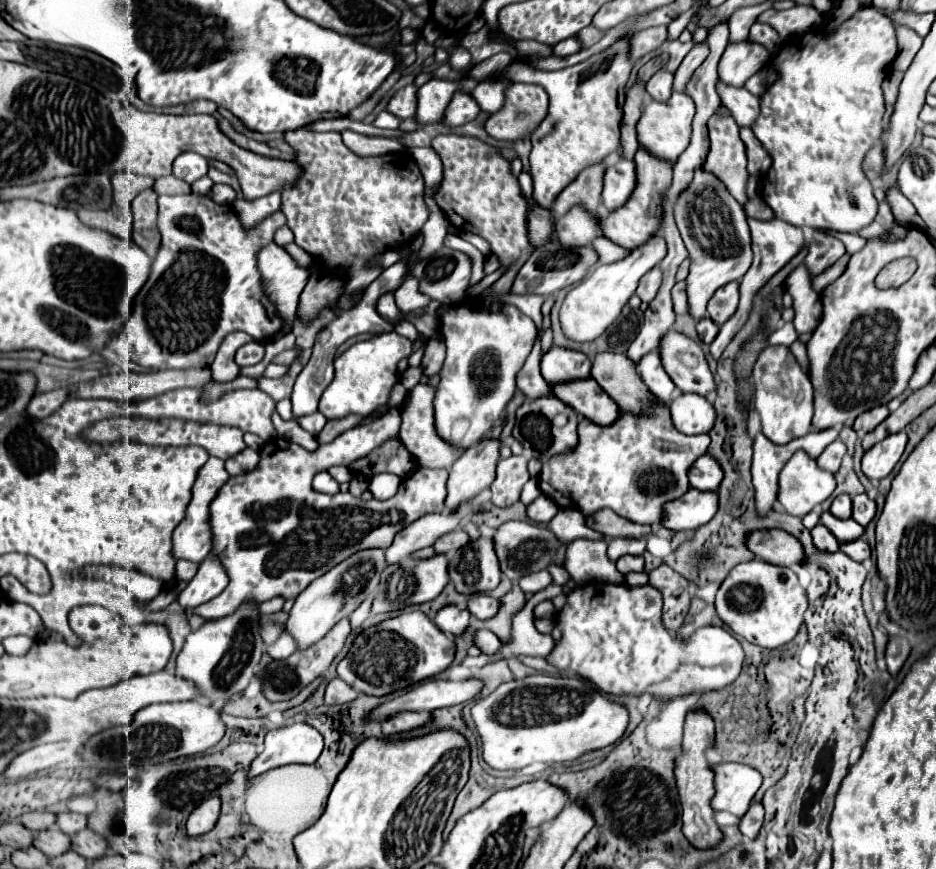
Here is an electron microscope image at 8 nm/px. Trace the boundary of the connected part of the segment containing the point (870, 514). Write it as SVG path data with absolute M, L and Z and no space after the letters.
M866 493L856 495L854 497L854 513L852 513L854 521L858 521L862 527L866 527L874 519L874 515L876 515L876 503Z

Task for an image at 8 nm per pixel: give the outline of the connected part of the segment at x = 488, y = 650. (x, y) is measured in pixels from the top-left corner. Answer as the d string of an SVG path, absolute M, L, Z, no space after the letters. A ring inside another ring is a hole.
M478 629L476 633L474 633L474 645L482 651L482 653L486 653L486 655L492 655L492 653L496 653L498 649L500 649L500 639L492 633L492 631L488 631L488 629Z

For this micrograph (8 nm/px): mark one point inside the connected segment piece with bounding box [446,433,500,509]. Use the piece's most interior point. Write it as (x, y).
(474, 471)

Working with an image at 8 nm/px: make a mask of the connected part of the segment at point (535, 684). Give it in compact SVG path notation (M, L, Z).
M536 673L526 679L514 679L510 683L500 685L494 693L480 699L472 707L472 717L476 721L478 735L482 739L484 761L496 771L514 771L544 761L552 761L552 763L574 761L586 751L616 743L624 735L628 725L628 709L620 703L610 701L594 685L574 677L558 679L544 673Z

